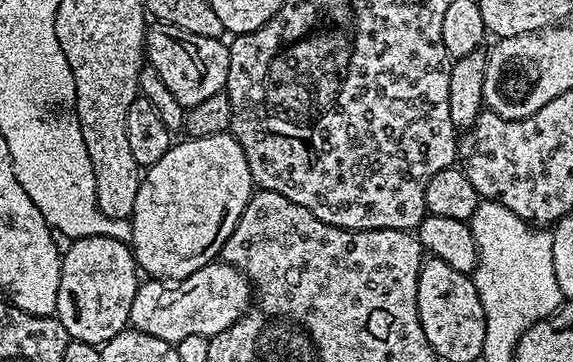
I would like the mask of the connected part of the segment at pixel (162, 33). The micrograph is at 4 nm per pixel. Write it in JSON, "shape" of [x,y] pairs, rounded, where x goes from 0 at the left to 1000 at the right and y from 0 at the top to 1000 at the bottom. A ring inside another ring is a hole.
{"shape":[[[267,61],[251,99],[251,138],[257,182],[276,191],[276,213],[290,232],[290,246],[323,301],[360,279],[360,268],[386,260],[398,235],[401,157],[398,119],[366,102],[346,102],[346,91],[325,91],[311,69]]]}

